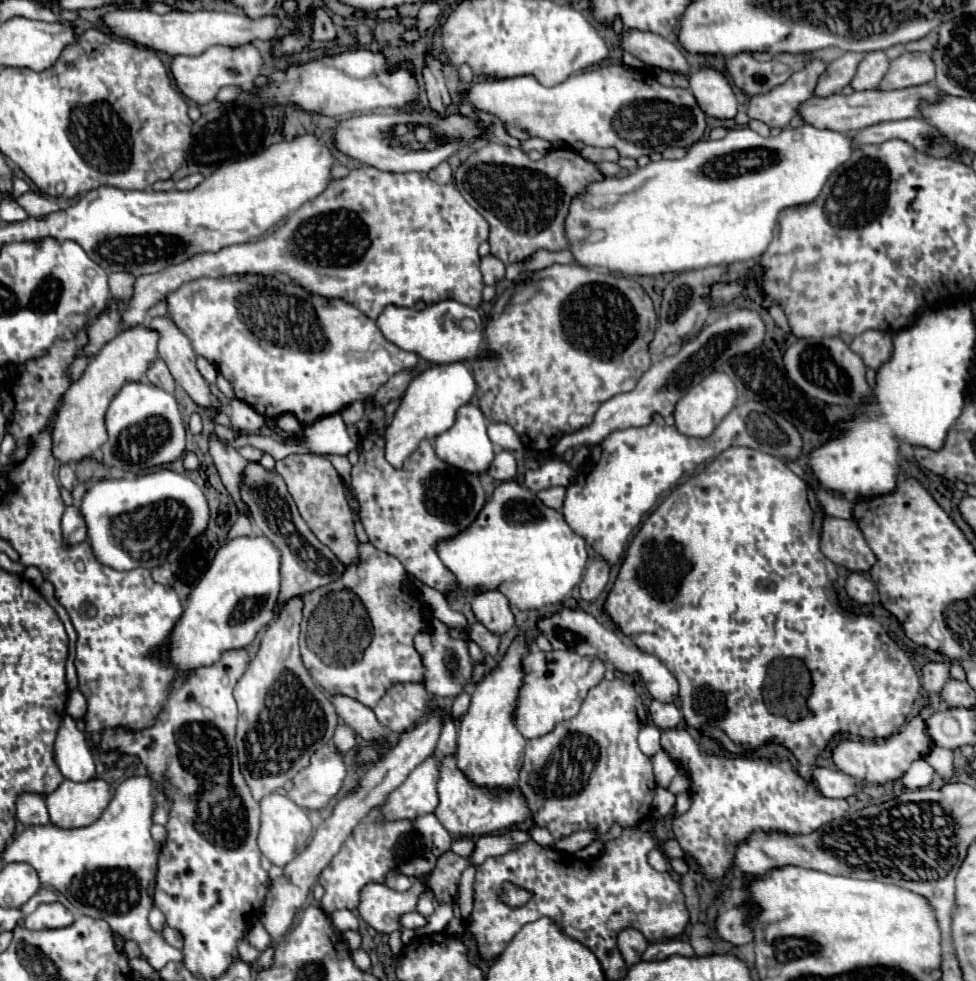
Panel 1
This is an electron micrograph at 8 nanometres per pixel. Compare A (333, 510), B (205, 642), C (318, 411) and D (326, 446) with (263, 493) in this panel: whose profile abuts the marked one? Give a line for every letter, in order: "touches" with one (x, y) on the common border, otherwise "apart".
A: touches (305, 520)
B: touches (280, 562)
C: apart
D: apart

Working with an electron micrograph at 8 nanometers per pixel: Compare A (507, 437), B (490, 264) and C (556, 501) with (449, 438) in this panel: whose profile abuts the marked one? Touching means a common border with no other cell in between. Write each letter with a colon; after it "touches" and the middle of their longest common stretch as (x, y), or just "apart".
A: touches (489, 436)
B: apart
C: apart

